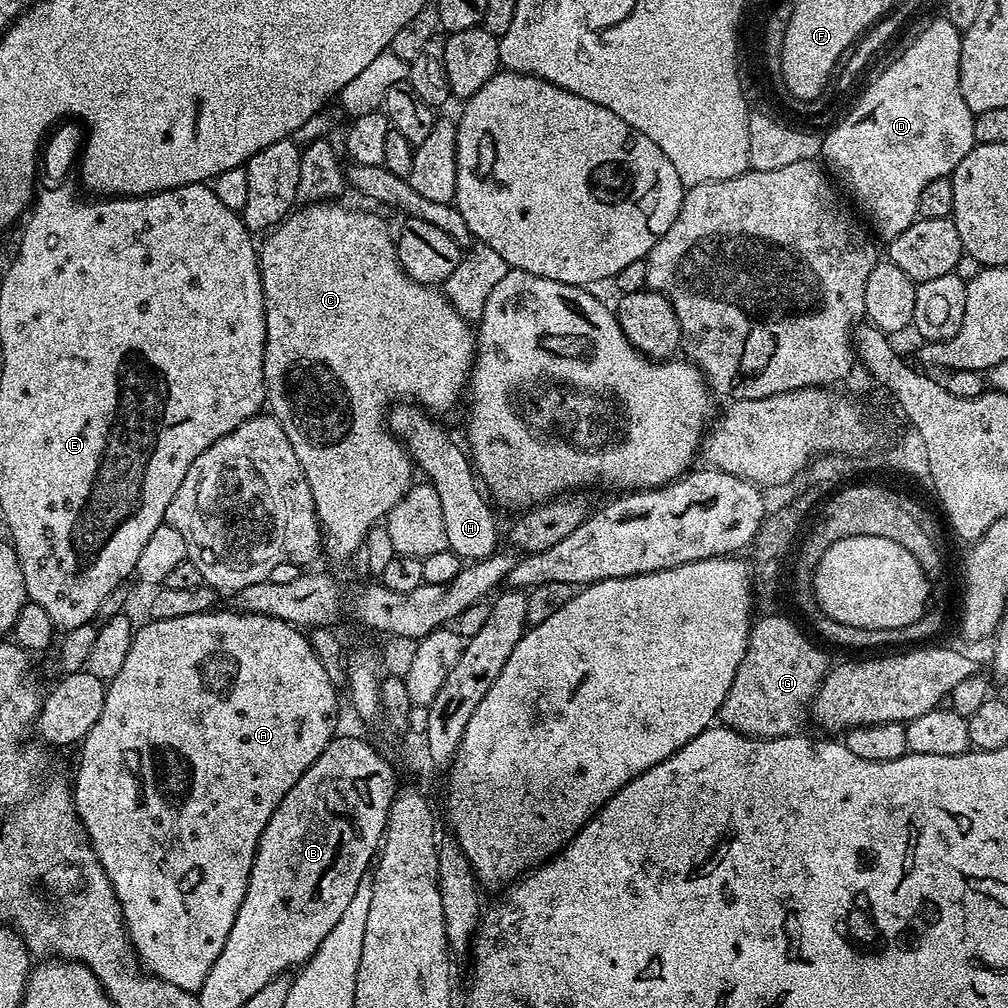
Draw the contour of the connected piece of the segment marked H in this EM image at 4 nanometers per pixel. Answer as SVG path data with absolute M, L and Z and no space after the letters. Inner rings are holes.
M415 402L393 403L386 419L388 431L404 445L413 465L428 475L425 476L427 483L438 490L438 502L442 502L442 522L446 522L447 551L453 552L464 562L475 562L497 551L496 539L499 536L501 539L502 532L496 529L493 505L486 499L465 449L461 445L460 449L444 433L443 426L436 421L439 419L433 413Z

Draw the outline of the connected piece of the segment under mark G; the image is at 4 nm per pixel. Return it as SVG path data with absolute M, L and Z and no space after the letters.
M764 614L768 616L764 616L755 621L751 625L750 631L748 633L748 645L746 646L746 652L744 657L742 658L740 665L738 666L738 670L734 674L734 682L730 686L730 690L726 694L726 698L722 702L722 706L720 707L720 714L718 717L719 723L723 725L725 728L732 728L736 732L739 732L742 736L754 736L757 738L763 738L769 740L770 738L774 738L775 736L791 736L793 734L799 733L801 731L800 728L804 724L804 719L809 719L810 716L810 705L813 700L816 698L816 692L820 688L820 684L824 680L825 676L828 675L830 671L830 663L828 664L828 660L824 657L824 652L819 648L821 645L817 643L815 639L807 631L803 632L802 629L799 628L798 625L795 624L794 621L791 620L788 616L772 616L776 614Z

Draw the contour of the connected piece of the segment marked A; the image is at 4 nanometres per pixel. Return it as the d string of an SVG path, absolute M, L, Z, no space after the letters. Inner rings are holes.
M235 610L220 611L186 614L186 618L149 619L148 624L135 629L126 663L107 685L102 715L79 745L80 765L76 768L76 780L74 776L72 784L76 813L84 823L92 849L98 854L98 862L102 862L102 870L106 870L110 878L137 961L145 973L170 982L170 986L195 993L199 993L206 982L206 974L210 974L210 966L214 966L218 954L222 954L222 946L226 946L226 938L230 938L230 926L234 926L238 906L242 906L242 898L246 898L252 859L256 856L262 830L266 830L270 822L270 814L278 810L278 802L290 794L290 786L294 786L294 782L306 774L308 767L315 762L318 754L322 754L322 750L326 750L338 732L338 688L332 684L326 666L312 648L309 637L295 624L278 618Z

